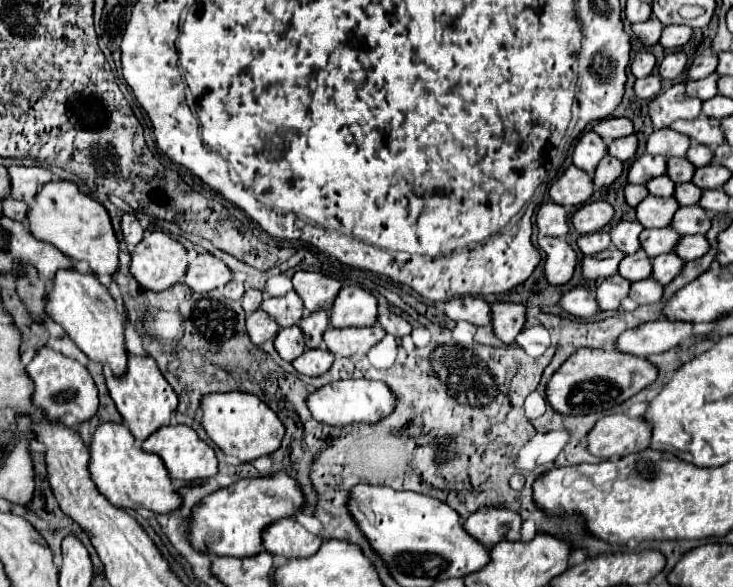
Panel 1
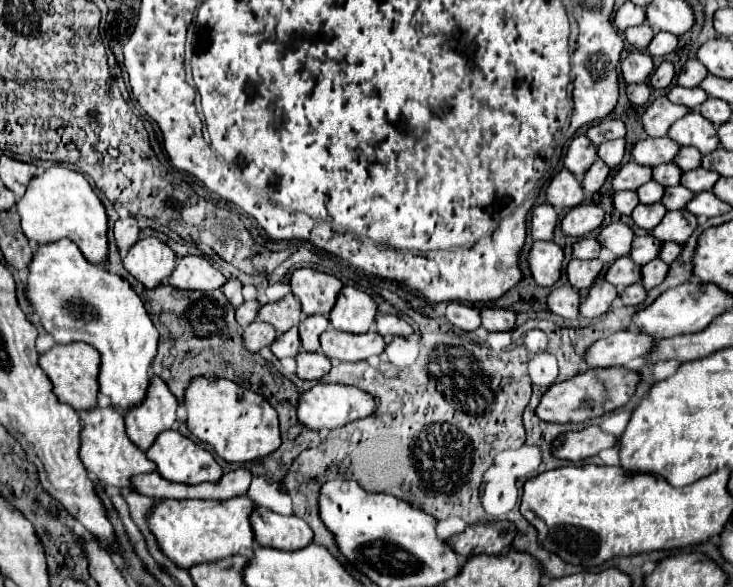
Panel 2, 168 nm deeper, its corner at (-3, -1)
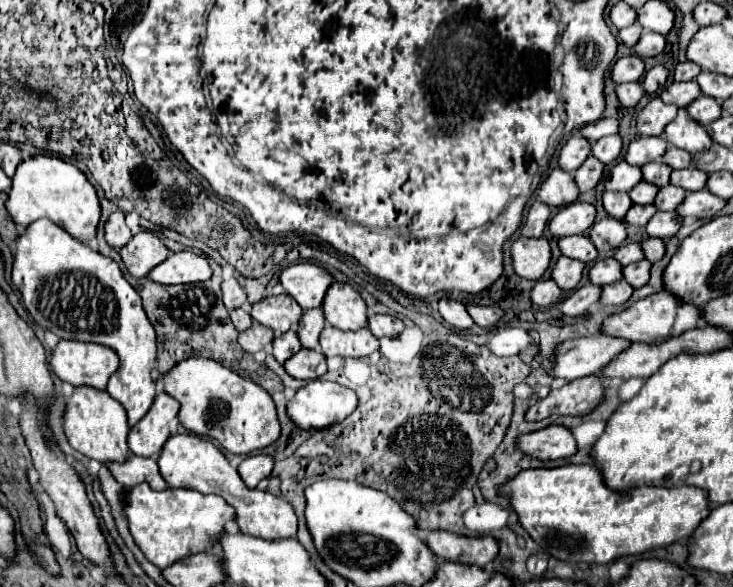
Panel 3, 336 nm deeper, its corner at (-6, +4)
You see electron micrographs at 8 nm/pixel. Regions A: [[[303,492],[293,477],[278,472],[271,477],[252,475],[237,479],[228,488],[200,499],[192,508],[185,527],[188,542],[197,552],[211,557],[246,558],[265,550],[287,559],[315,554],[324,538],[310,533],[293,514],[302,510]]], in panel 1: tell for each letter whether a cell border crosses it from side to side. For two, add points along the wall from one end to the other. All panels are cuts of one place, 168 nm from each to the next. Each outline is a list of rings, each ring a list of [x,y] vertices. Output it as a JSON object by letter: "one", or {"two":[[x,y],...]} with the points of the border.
{"A":{"two":[[292,517],[277,519],[261,532],[261,545],[263,548]]}}

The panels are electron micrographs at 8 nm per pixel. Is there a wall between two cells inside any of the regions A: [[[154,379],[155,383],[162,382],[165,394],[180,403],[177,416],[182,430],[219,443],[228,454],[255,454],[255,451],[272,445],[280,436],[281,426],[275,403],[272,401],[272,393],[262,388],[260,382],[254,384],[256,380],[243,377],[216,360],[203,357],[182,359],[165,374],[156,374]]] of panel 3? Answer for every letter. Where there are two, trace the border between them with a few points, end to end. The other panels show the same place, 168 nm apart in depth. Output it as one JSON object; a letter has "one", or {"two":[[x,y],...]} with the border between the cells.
{"A":"one"}

